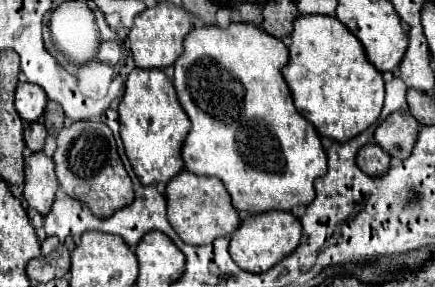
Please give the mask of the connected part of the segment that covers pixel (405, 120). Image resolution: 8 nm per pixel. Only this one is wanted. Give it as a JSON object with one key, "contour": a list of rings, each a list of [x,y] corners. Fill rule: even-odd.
{"contour":[[[409,112],[389,114],[375,130],[375,142],[393,158],[409,158],[419,136],[419,122]]]}

